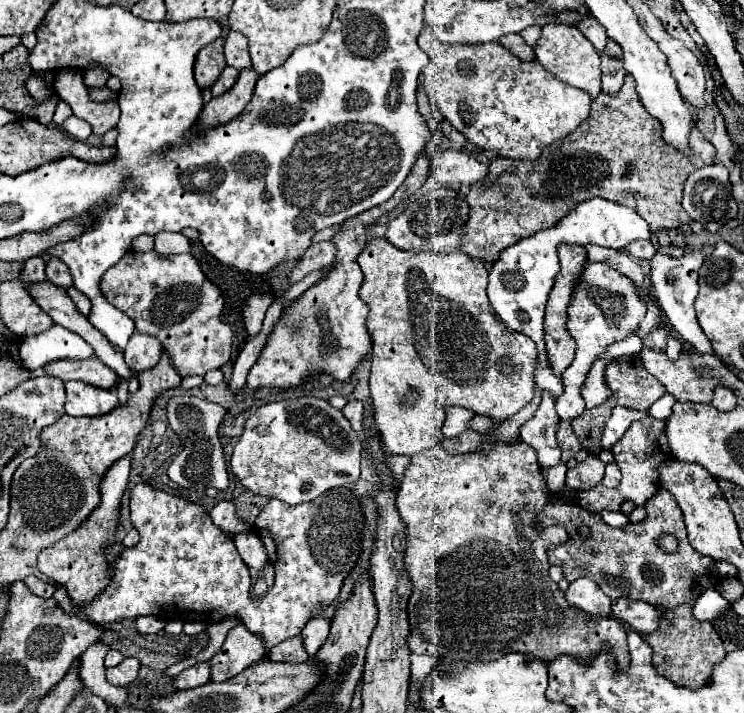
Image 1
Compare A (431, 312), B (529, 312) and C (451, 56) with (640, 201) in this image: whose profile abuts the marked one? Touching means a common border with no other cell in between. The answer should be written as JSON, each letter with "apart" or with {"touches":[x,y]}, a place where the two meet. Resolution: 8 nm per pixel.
{"A":{"touches":[471,258]},"B":{"touches":[528,237]},"C":{"touches":[552,143]}}

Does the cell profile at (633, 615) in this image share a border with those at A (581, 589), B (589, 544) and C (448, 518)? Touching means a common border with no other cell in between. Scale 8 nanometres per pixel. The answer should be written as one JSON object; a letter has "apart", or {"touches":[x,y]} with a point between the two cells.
{"A":{"touches":[611,607]},"B":{"touches":[636,600]},"C":{"touches":[620,620]}}

